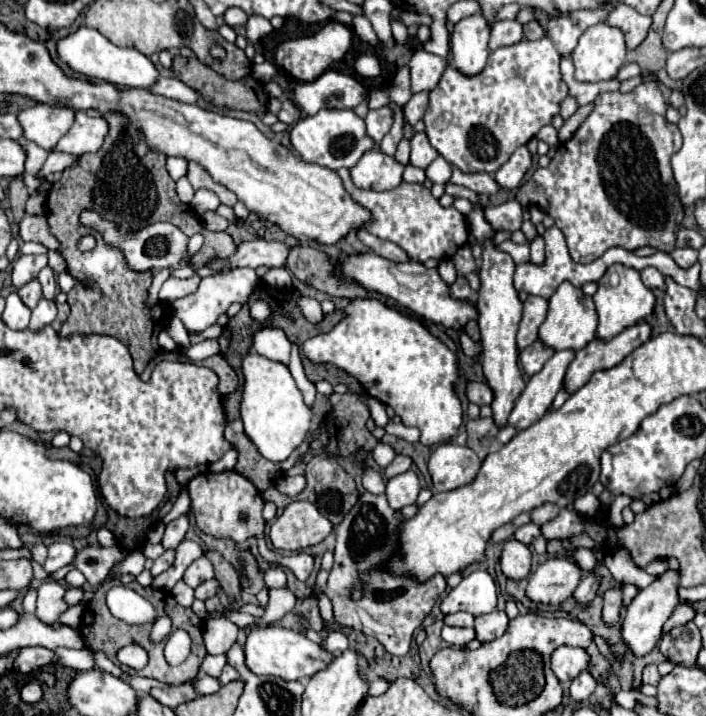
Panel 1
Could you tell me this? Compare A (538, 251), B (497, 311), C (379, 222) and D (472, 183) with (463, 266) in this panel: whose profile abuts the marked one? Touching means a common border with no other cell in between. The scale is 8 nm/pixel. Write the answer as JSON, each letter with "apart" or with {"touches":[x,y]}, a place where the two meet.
{"A":"apart","B":{"touches":[480,282]},"C":{"touches":[458,249]},"D":"apart"}

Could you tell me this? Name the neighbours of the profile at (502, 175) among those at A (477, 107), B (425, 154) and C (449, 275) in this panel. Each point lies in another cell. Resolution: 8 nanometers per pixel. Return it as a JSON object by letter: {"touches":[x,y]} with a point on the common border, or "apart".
{"A":{"touches":[510,156]},"B":"apart","C":"apart"}

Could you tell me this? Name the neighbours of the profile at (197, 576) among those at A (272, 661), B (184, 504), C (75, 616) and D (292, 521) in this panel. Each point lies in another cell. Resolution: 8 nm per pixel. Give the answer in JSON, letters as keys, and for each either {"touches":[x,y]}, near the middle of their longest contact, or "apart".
{"A":"apart","B":"apart","C":"apart","D":"apart"}

